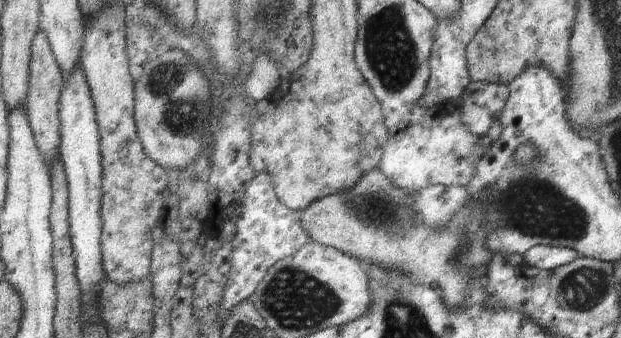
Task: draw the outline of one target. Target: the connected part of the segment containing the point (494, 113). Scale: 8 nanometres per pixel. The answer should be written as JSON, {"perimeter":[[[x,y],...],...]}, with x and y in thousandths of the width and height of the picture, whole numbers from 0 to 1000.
{"perimeter":[[[758,240],[741,287],[742,358],[758,393],[781,405],[794,364],[804,361],[818,284],[815,246]]]}

